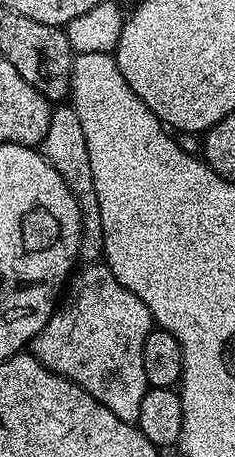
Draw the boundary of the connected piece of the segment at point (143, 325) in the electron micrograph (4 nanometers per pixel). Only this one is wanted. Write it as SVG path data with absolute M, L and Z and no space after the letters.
M84 264L71 275L62 301L53 310L50 320L34 336L30 343L30 352L47 370L58 376L66 376L78 388L90 392L98 404L106 404L118 420L126 420L135 424L138 412L142 412L142 396L150 389L146 380L146 368L142 368L142 344L146 344L146 336L154 328L150 308L130 288L126 288L114 276L114 272L106 264Z

